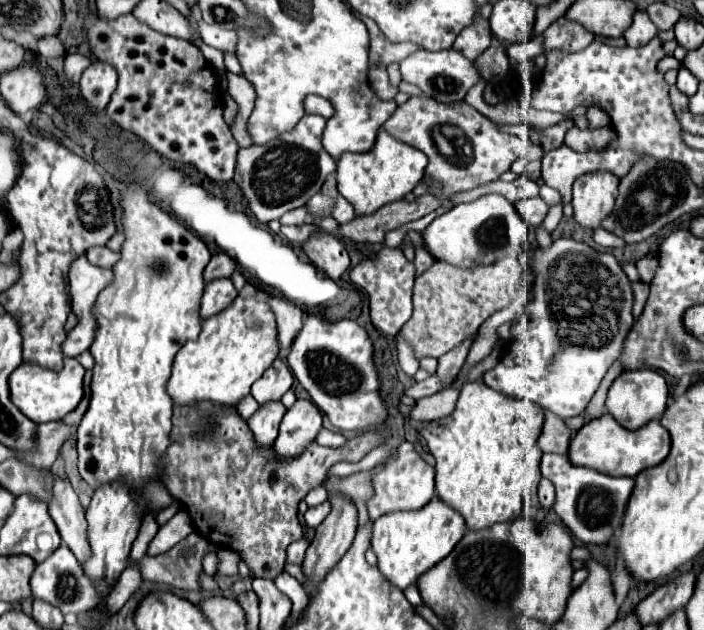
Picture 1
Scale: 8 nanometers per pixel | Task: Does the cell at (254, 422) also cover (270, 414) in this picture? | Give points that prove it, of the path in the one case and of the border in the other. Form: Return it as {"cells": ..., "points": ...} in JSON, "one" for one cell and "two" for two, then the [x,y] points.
{"cells":"one","points":[[258,417]]}

